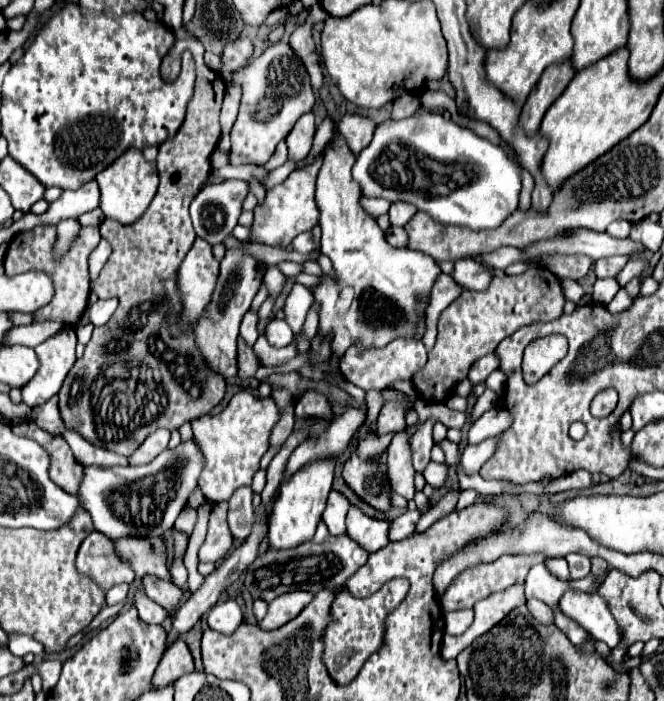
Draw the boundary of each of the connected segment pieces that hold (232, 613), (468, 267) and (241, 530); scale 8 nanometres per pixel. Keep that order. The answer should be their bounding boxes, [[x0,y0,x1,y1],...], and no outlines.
[[208,600,242,634],[452,258,494,290],[228,486,254,540]]

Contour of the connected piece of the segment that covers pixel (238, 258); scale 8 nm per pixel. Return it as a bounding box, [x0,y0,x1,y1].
[194,250,262,378]

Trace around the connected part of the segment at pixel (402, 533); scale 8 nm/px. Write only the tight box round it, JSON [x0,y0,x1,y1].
[390,510,422,542]

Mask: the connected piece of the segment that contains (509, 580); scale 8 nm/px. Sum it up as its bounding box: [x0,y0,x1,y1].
[440,554,547,612]

